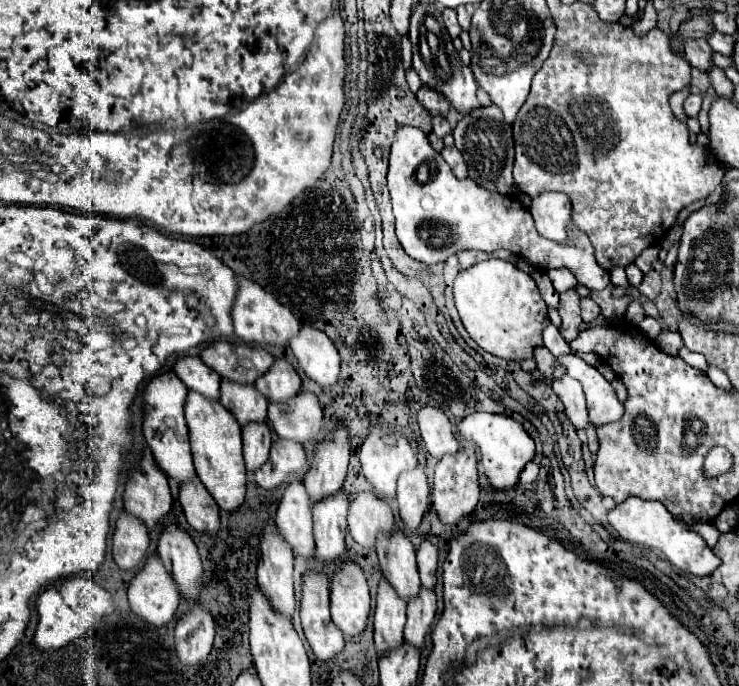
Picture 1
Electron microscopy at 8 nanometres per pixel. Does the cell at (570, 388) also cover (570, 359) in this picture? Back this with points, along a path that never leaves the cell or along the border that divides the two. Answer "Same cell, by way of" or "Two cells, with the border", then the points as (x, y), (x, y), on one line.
Two cells, with the border (566, 373), (571, 378), (575, 378), (575, 380), (578, 380), (582, 384), (582, 389), (586, 398), (586, 405), (590, 423)

